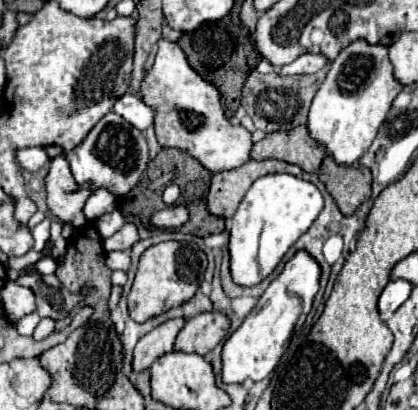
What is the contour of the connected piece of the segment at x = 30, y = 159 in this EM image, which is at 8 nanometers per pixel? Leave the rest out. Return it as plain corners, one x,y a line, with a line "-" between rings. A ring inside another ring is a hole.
22,148
22,150
16,150
16,160
24,170
38,172
48,160
48,154
44,152
44,148

